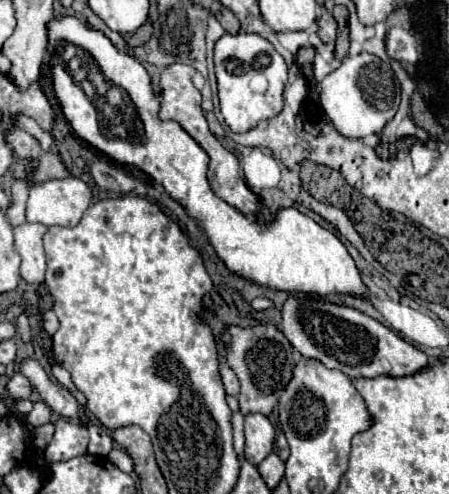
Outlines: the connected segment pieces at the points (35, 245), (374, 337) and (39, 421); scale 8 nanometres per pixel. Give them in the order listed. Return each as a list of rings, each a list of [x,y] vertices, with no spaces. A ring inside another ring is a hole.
[[[23,223],[13,229],[15,251],[21,255],[21,277],[27,283],[45,281],[45,253],[43,253],[43,235],[47,227],[39,223]]]
[[[289,295],[281,309],[281,327],[303,357],[321,359],[329,369],[339,369],[353,379],[377,379],[381,375],[407,377],[429,367],[429,357],[423,351],[395,335],[383,323],[351,307],[323,303],[303,295]]]
[[[37,401],[33,405],[33,411],[27,415],[27,421],[33,425],[33,427],[39,427],[39,425],[45,425],[51,421],[51,409],[47,403],[43,401]]]

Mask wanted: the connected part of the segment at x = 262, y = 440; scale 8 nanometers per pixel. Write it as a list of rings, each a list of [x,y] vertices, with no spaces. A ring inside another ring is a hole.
[[[245,415],[245,459],[259,465],[275,443],[275,429],[265,415]]]

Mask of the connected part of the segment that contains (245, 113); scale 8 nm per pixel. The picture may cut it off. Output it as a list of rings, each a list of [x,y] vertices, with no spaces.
[[[255,33],[223,35],[215,43],[215,75],[219,109],[233,133],[245,133],[259,121],[271,119],[283,107],[283,87],[287,83],[287,65],[273,45]]]

